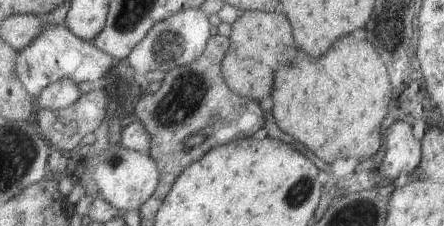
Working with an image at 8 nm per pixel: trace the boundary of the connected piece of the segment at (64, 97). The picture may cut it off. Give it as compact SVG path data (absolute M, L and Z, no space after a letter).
M61 79L49 85L38 97L39 108L64 109L73 106L82 96L81 88L77 81Z

